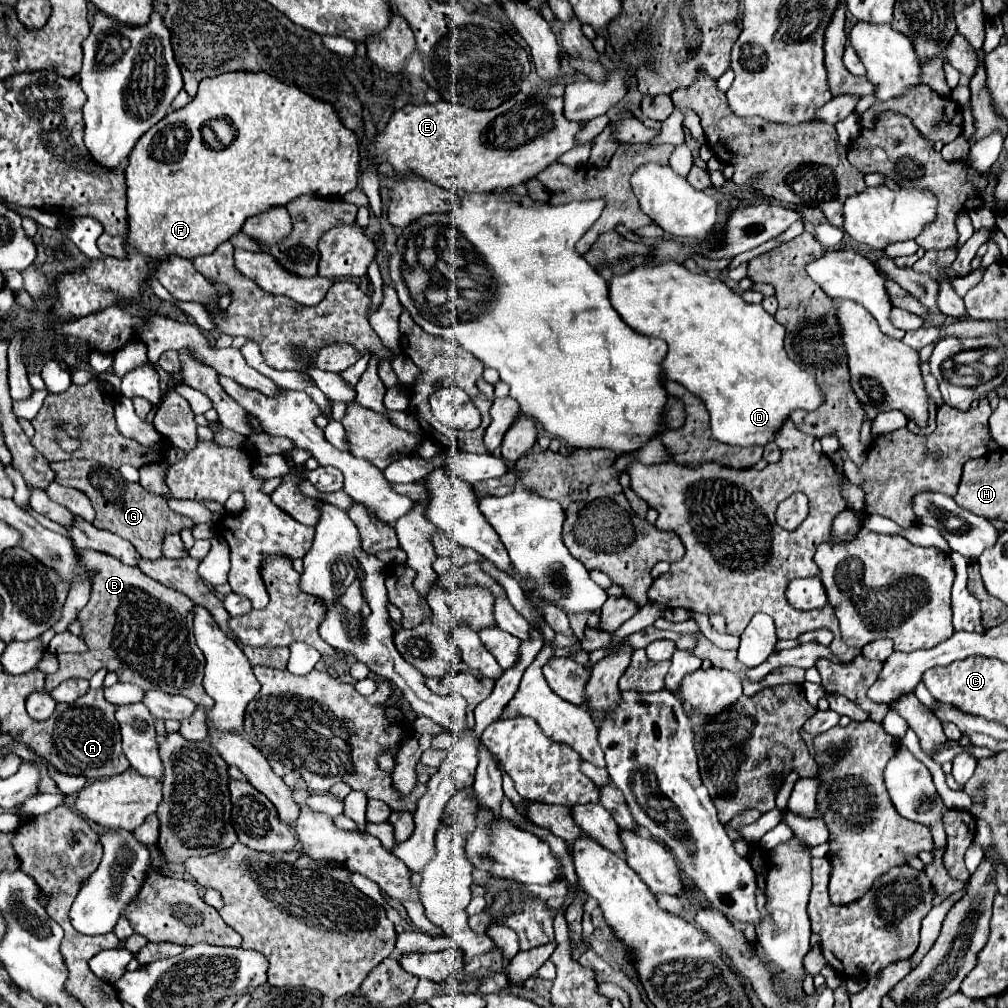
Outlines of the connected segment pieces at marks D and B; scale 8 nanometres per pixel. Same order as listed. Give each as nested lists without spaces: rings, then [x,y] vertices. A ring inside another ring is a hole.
[[[633,255],[629,257],[629,263],[635,263],[635,267],[627,275],[611,277],[611,305],[637,333],[659,337],[669,343],[669,353],[663,361],[665,377],[681,383],[705,401],[711,415],[713,437],[717,441],[735,447],[765,447],[789,419],[791,411],[815,411],[825,403],[825,393],[817,385],[817,379],[789,359],[783,347],[785,329],[761,305],[745,303],[741,295],[723,281],[711,279],[705,273],[691,273],[675,261],[653,267],[645,265],[645,257]]]
[[[81,551],[81,559],[89,569],[97,571],[93,575],[91,599],[85,609],[79,611],[89,651],[59,655],[61,667],[57,673],[47,675],[47,691],[53,691],[67,679],[91,679],[107,665],[107,669],[115,671],[123,683],[135,683],[143,691],[159,689],[175,695],[181,693],[209,711],[213,707],[213,699],[201,685],[205,657],[191,631],[193,601],[187,595],[147,577],[141,569],[123,565],[107,553]]]

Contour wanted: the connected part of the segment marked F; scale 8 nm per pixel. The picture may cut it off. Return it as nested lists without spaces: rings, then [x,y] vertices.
[[[225,73],[221,77],[201,81],[199,93],[189,105],[185,105],[179,111],[171,111],[165,117],[165,121],[159,121],[157,125],[153,125],[153,129],[149,129],[141,137],[141,141],[133,147],[133,153],[129,155],[129,167],[125,169],[125,177],[127,177],[127,185],[129,185],[127,187],[127,211],[129,211],[127,245],[131,249],[129,257],[127,257],[127,261],[125,259],[119,261],[115,257],[105,257],[105,259],[99,259],[99,261],[93,259],[93,261],[89,261],[85,271],[61,275],[57,285],[55,285],[57,295],[55,295],[55,303],[53,303],[53,311],[51,311],[53,321],[63,321],[67,317],[85,317],[87,313],[101,311],[105,307],[115,305],[117,301],[129,303],[131,299],[139,299],[141,287],[145,285],[145,279],[149,275],[153,275],[153,273],[149,273],[149,261],[155,261],[155,257],[167,257],[169,253],[177,253],[179,257],[185,257],[185,259],[193,259],[193,257],[199,257],[199,255],[213,253],[217,245],[221,245],[223,241],[227,241],[229,237],[239,233],[243,223],[249,217],[269,209],[271,205],[287,205],[291,199],[295,199],[299,195],[305,195],[305,193],[313,193],[319,199],[343,197],[347,191],[351,191],[359,185],[359,143],[357,143],[357,135],[341,125],[341,121],[339,121],[339,117],[337,117],[337,113],[331,105],[325,105],[323,101],[317,101],[317,99],[309,97],[301,89],[293,89],[285,83],[279,83],[277,79],[269,77],[267,73]]]

